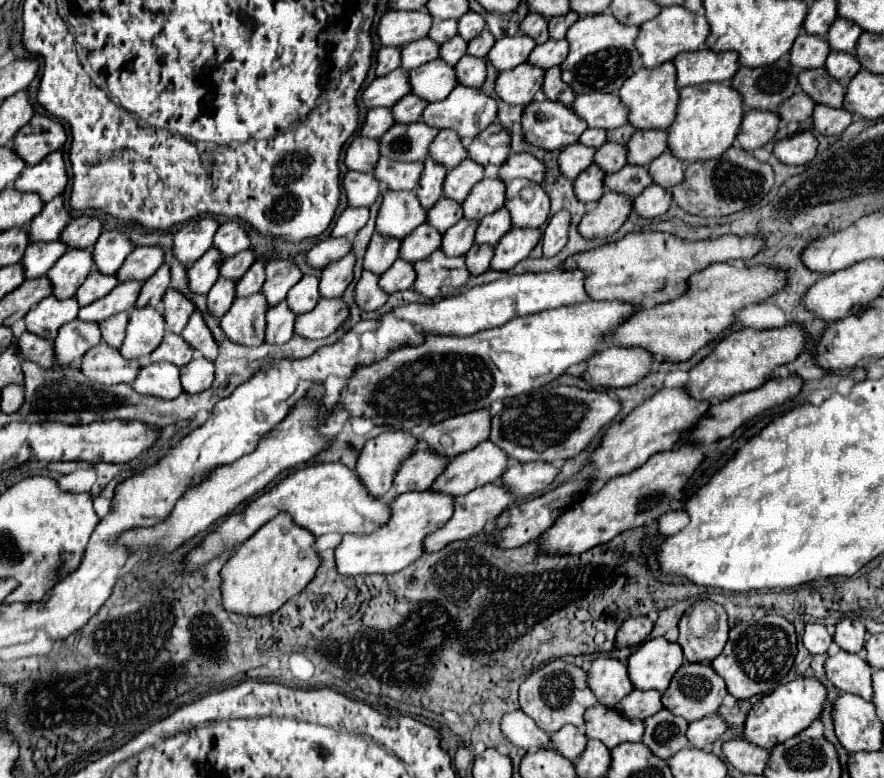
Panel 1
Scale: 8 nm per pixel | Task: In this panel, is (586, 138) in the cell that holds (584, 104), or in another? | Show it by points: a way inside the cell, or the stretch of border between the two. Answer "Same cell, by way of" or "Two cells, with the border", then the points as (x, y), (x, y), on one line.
Two cells, with the border (588, 128), (599, 128), (602, 130), (606, 130)

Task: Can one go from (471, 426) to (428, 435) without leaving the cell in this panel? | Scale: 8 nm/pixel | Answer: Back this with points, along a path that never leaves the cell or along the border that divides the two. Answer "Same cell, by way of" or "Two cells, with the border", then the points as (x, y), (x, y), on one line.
Same cell, by way of (464, 422)

